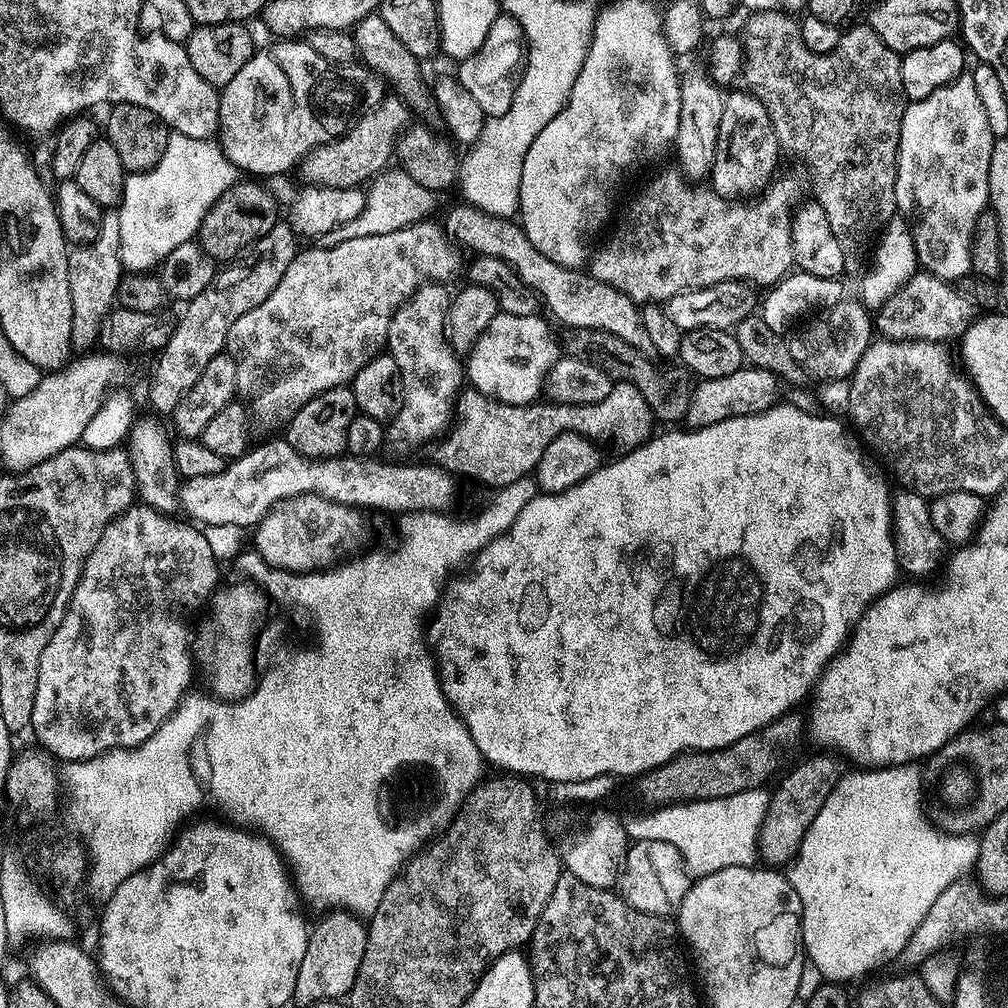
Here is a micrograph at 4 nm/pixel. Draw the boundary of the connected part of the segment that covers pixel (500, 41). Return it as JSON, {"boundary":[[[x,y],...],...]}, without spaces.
{"boundary":[[[498,14],[493,18],[492,25],[489,26],[489,32],[485,35],[485,40],[472,56],[468,56],[459,61],[460,72],[458,78],[466,90],[474,97],[474,102],[484,112],[485,117],[495,118],[502,111],[502,100],[500,104],[500,95],[504,92],[504,87],[508,83],[511,85],[512,71],[521,67],[522,61],[526,56],[526,41],[524,31],[520,29],[520,23],[516,21],[515,16],[507,14]]]}

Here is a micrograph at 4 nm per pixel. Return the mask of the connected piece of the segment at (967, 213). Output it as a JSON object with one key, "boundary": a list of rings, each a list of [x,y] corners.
{"boundary":[[[965,70],[961,72],[957,80],[952,80],[946,86],[934,90],[934,94],[930,94],[926,98],[911,101],[904,109],[904,117],[901,122],[900,147],[897,150],[896,162],[896,207],[906,217],[912,229],[919,267],[923,271],[934,274],[943,280],[960,282],[964,275],[969,275],[972,272],[972,234],[974,222],[980,217],[980,213],[989,207],[987,176],[990,168],[990,154],[993,141],[992,131],[986,122],[986,110],[982,110],[982,101],[978,98],[978,90],[974,90],[974,78],[971,71]]]}

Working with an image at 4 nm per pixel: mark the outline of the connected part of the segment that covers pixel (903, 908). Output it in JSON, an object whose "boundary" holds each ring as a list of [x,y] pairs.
{"boundary":[[[919,763],[899,764],[893,768],[869,768],[867,770],[845,771],[840,777],[840,781],[830,790],[826,802],[822,802],[822,810],[810,822],[806,834],[802,838],[802,846],[798,850],[795,860],[787,869],[788,880],[794,886],[798,898],[802,902],[802,914],[800,915],[800,928],[804,932],[804,951],[807,959],[820,972],[821,977],[828,982],[845,982],[844,980],[856,980],[866,972],[872,972],[875,968],[880,968],[884,960],[895,961],[899,957],[900,951],[910,942],[914,930],[926,918],[926,910],[934,906],[934,898],[946,890],[961,878],[967,877],[976,867],[976,859],[980,853],[980,842],[972,834],[953,834],[941,830],[924,813],[924,796],[926,800],[926,780],[922,775],[922,768]]]}

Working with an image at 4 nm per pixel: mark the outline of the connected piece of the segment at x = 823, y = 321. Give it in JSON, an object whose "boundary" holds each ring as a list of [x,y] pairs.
{"boundary":[[[843,298],[827,309],[817,320],[812,320],[804,328],[804,333],[797,338],[792,348],[792,359],[804,369],[809,377],[817,376],[820,380],[841,380],[847,381],[862,354],[868,349],[874,339],[874,320],[869,309],[860,303],[859,299]]]}

